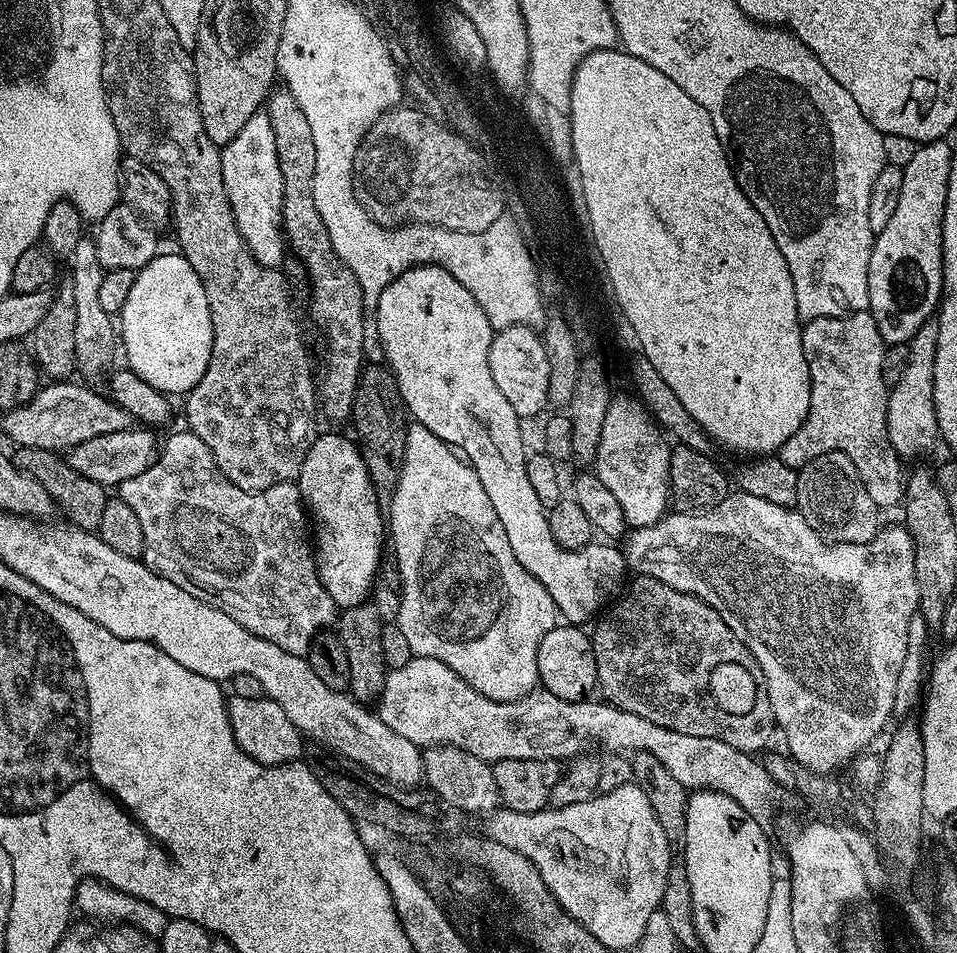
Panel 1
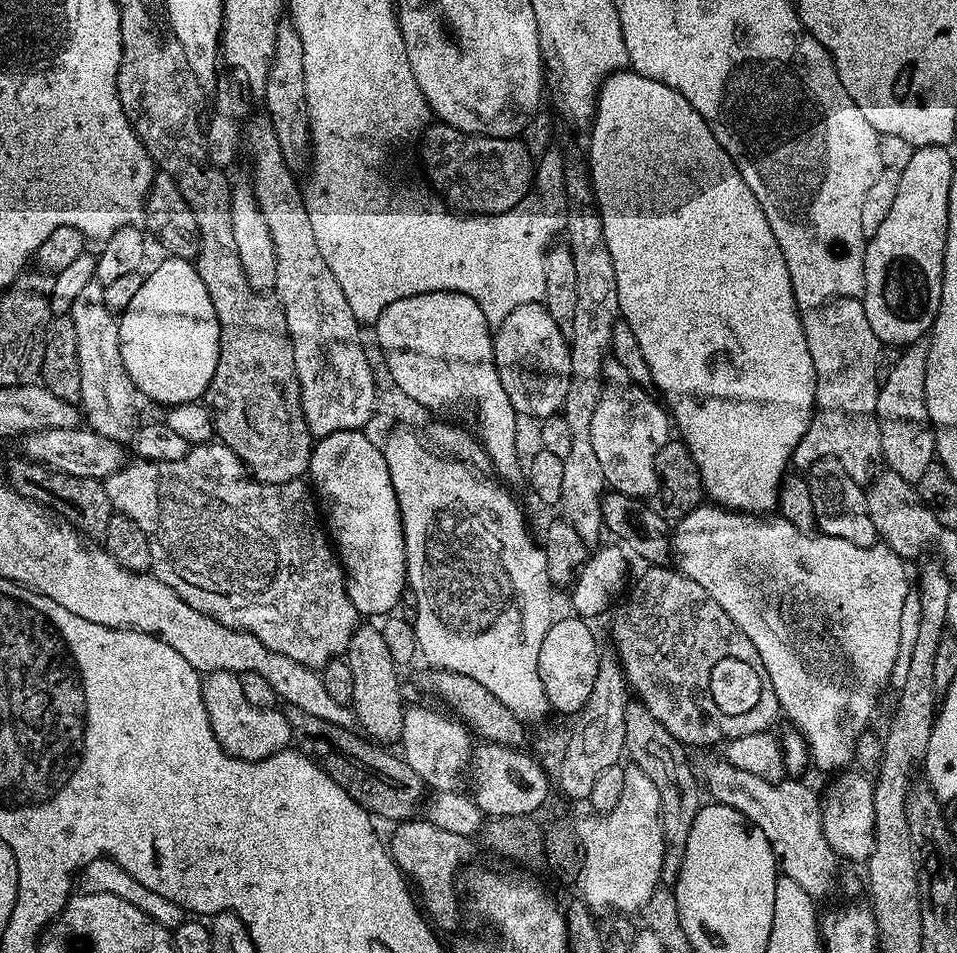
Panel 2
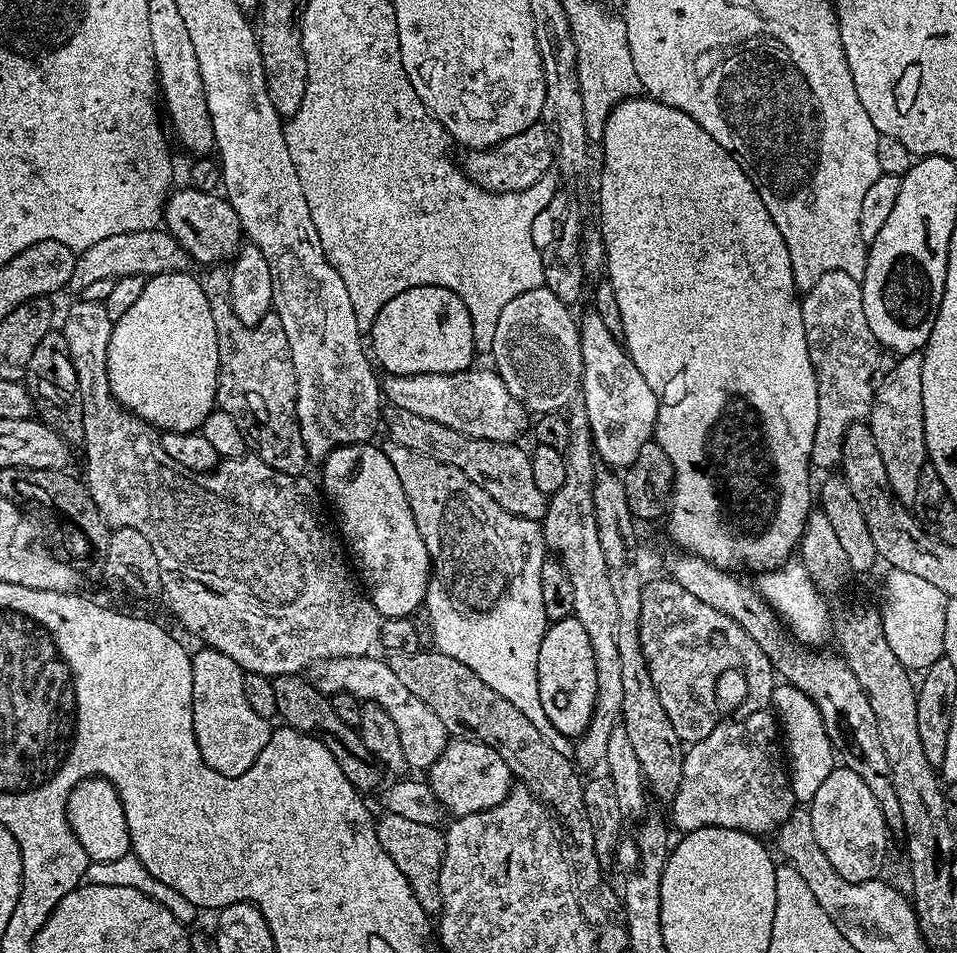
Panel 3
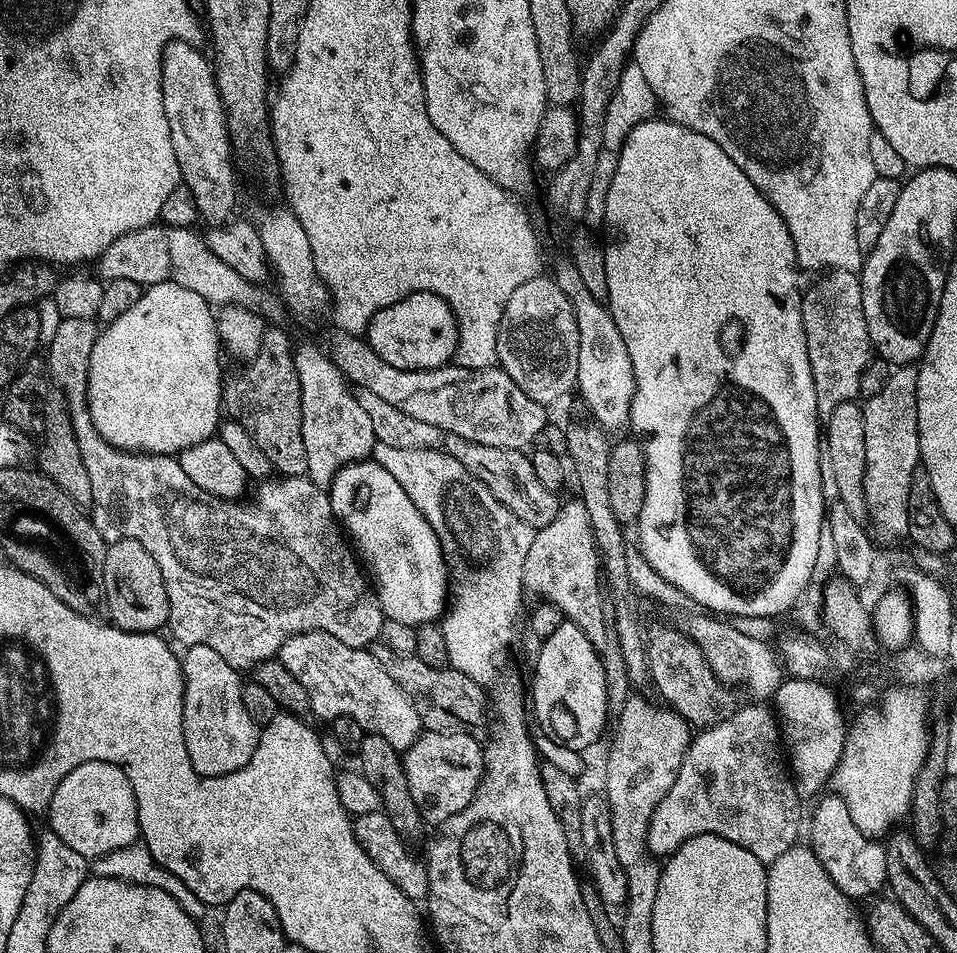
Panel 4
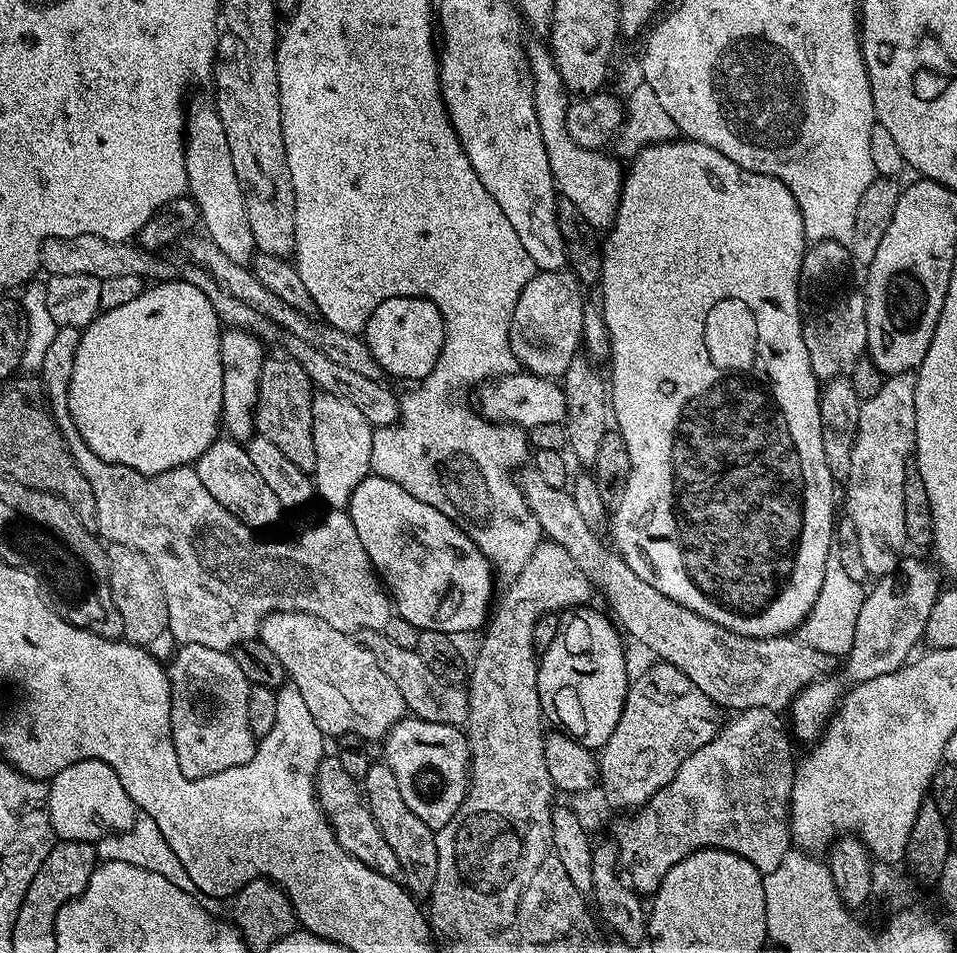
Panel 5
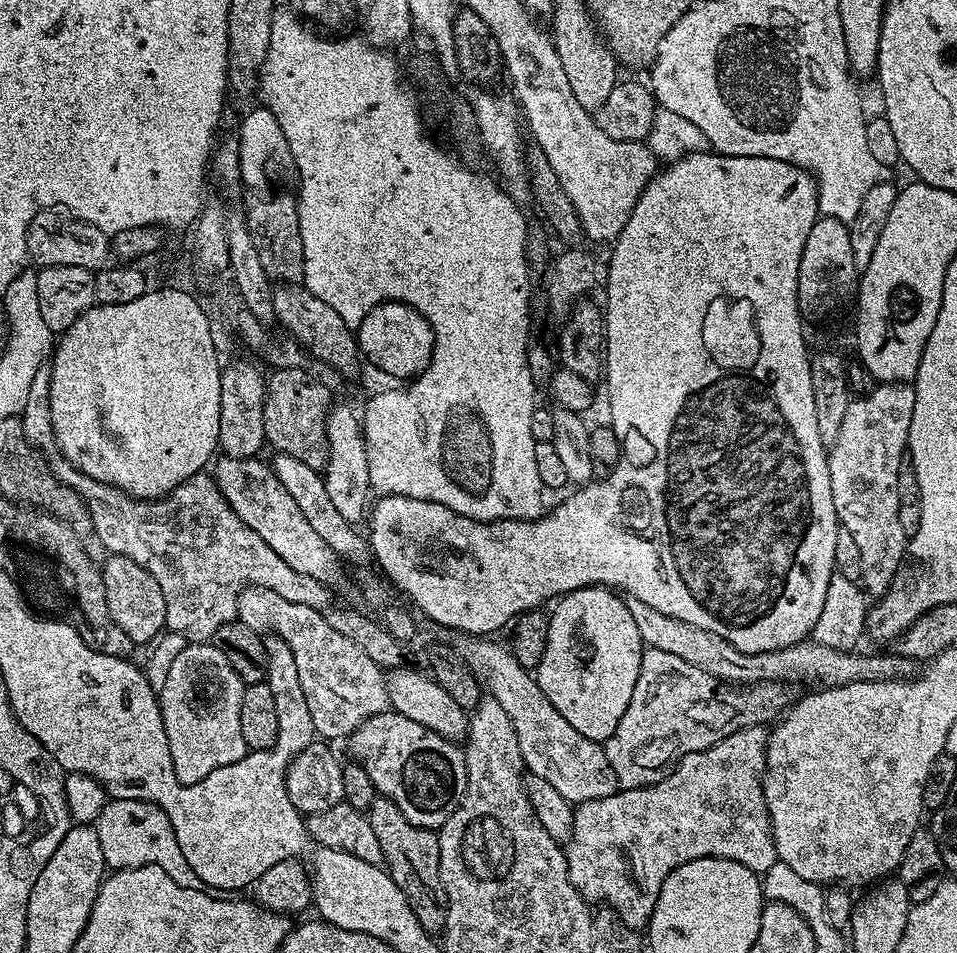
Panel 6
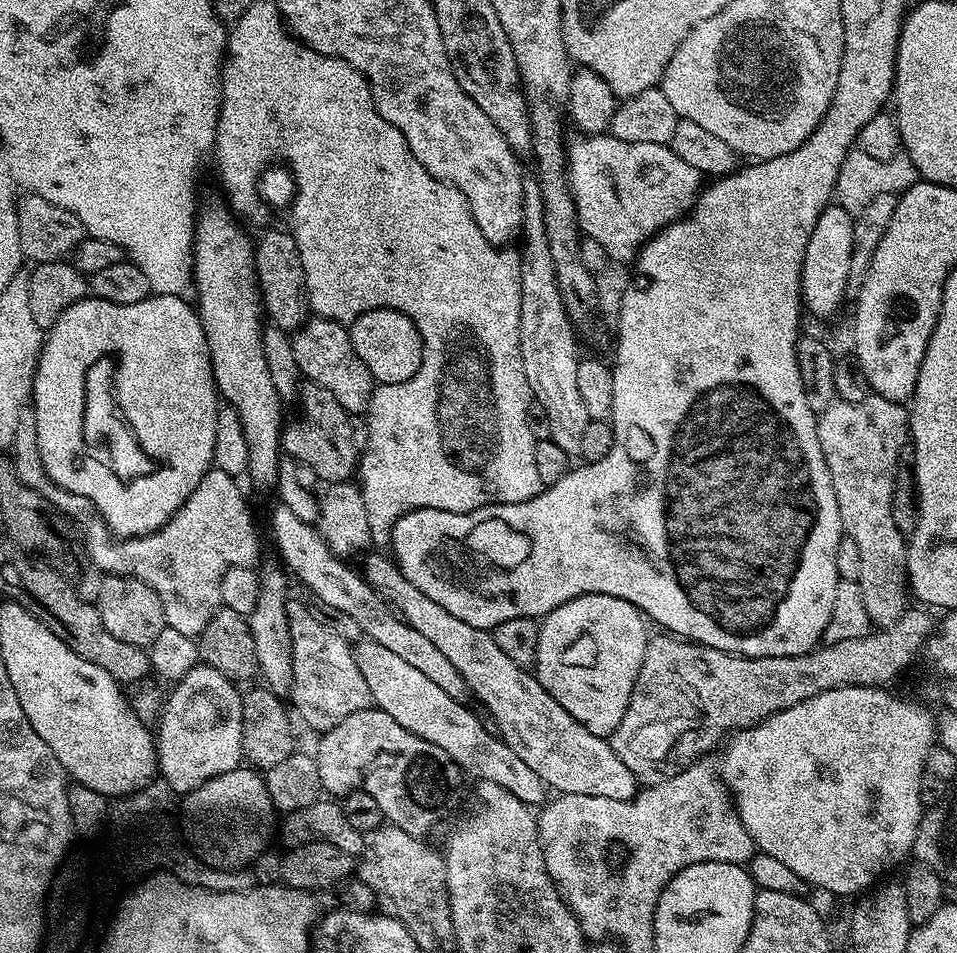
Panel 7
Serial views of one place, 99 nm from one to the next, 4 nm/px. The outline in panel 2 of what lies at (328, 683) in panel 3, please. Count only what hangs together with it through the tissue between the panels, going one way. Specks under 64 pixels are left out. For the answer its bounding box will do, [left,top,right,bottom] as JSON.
[402,706,474,792]

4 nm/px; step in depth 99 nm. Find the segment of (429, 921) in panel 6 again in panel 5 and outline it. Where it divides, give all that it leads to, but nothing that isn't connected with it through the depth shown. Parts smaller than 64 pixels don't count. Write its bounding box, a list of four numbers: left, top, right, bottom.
[362,762,438,898]

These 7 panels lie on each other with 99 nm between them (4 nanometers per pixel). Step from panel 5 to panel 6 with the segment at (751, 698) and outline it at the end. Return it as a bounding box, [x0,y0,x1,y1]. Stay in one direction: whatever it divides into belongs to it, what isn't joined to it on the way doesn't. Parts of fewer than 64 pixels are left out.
[627,596,918,689]

